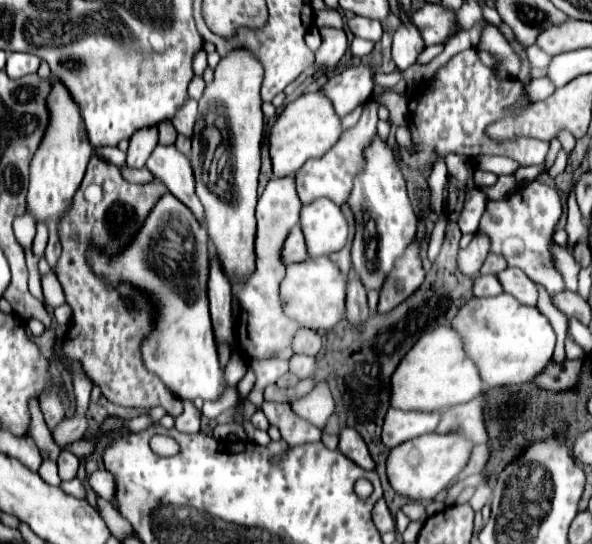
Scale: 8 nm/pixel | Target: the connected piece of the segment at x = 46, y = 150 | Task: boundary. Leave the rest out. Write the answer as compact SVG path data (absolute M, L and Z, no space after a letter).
M52 79L54 87L52 93L48 93L48 113L52 113L52 121L48 121L46 135L40 141L38 153L30 161L29 185L28 185L28 209L36 215L38 221L46 221L50 229L50 239L46 245L46 261L54 269L60 257L60 241L56 223L60 215L68 209L76 189L80 187L86 165L92 155L92 145L88 141L84 121L80 117L80 105L76 105L74 97L64 89L64 85L58 79Z

